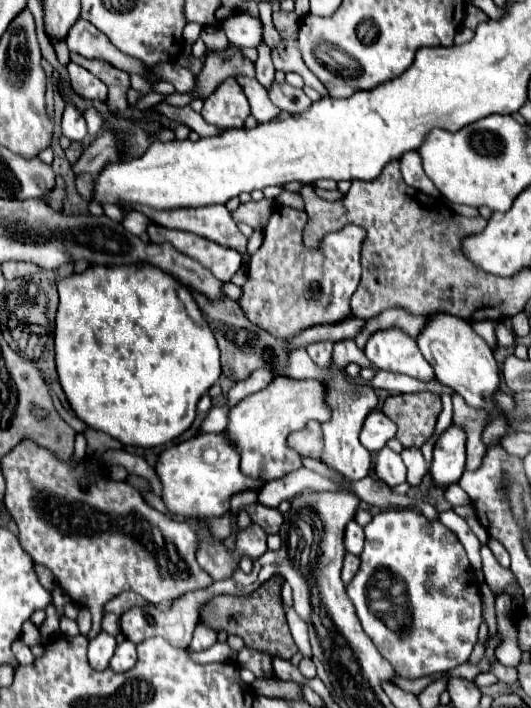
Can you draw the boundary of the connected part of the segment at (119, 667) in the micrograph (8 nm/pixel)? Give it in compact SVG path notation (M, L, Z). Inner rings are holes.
M123 640L121 644L117 644L117 650L115 650L109 666L111 666L115 672L125 672L125 670L133 668L135 662L137 662L135 644L129 642L129 640Z

